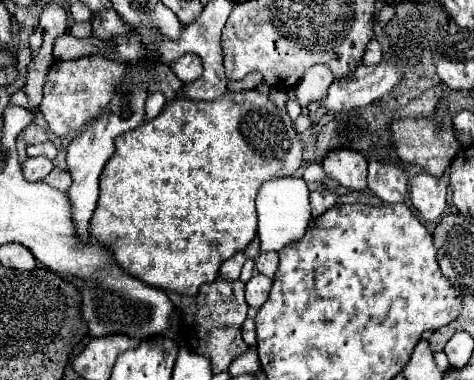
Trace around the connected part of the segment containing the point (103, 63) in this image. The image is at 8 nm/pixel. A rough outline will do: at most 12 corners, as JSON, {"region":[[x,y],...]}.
{"region":[[54,62],[40,112],[58,138],[106,112],[126,62]]}

